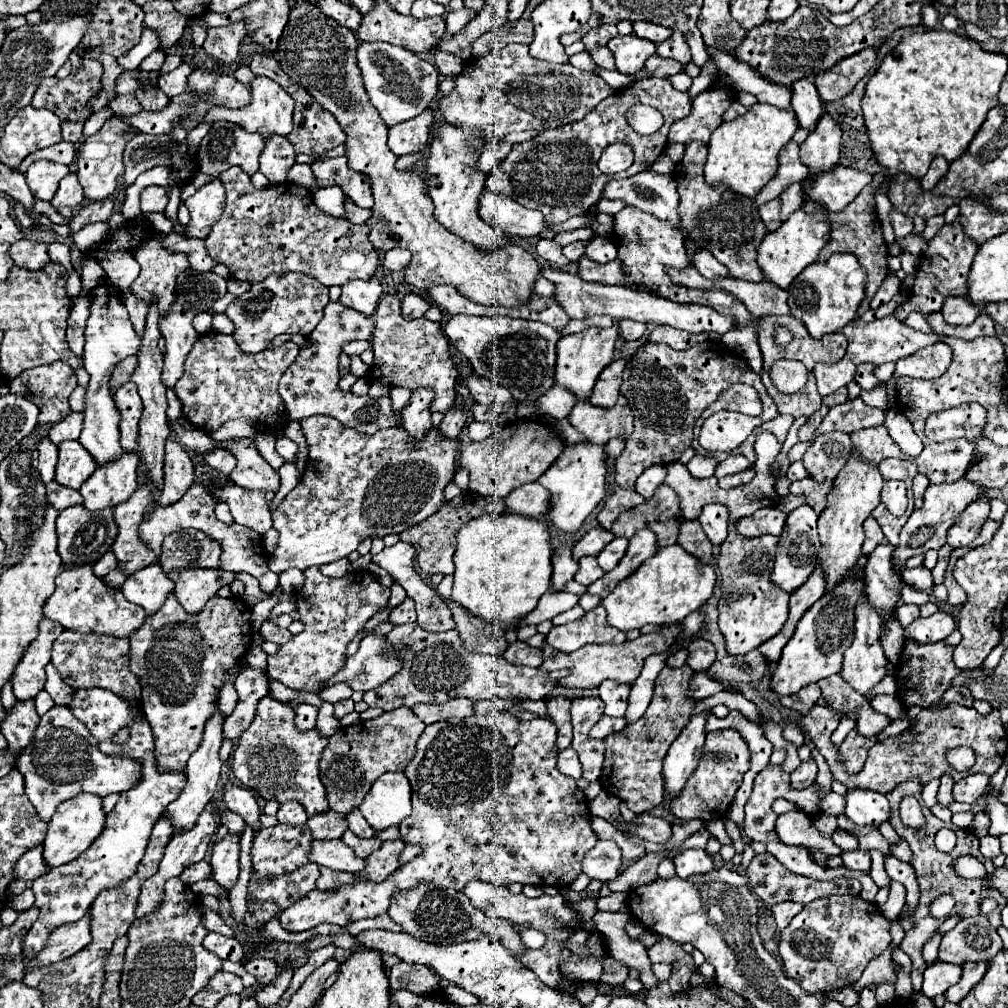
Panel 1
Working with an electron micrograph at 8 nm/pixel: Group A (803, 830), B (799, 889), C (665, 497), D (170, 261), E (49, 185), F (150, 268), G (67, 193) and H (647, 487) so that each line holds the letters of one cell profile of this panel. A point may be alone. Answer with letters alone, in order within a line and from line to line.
A
B
C
D F
E
G
H

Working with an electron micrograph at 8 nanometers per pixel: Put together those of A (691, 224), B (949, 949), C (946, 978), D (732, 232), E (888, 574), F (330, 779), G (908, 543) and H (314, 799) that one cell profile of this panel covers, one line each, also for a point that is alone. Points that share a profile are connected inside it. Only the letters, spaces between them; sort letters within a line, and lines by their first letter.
A D
B
C
E
F
G
H

